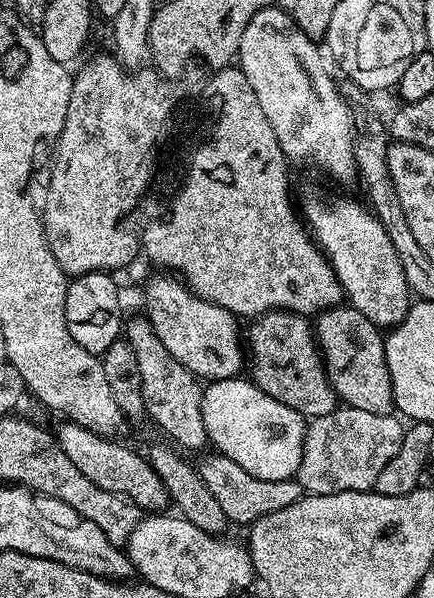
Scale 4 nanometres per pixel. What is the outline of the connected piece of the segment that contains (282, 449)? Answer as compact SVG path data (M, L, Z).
M244 376L228 377L222 381L211 381L204 386L201 394L201 415L203 427L209 436L208 444L227 459L239 463L247 475L255 475L255 479L293 479L297 476L297 468L303 453L306 418L299 411L279 403L279 399L271 399L267 391L259 391L252 380Z

